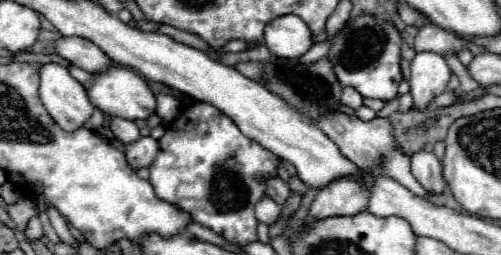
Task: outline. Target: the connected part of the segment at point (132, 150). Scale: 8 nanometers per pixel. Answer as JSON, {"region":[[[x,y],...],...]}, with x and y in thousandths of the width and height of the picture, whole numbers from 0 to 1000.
{"region":[[[303,533],[251,565],[251,627],[267,667],[299,651],[307,635],[311,604],[315,604],[315,549],[307,549]]]}

